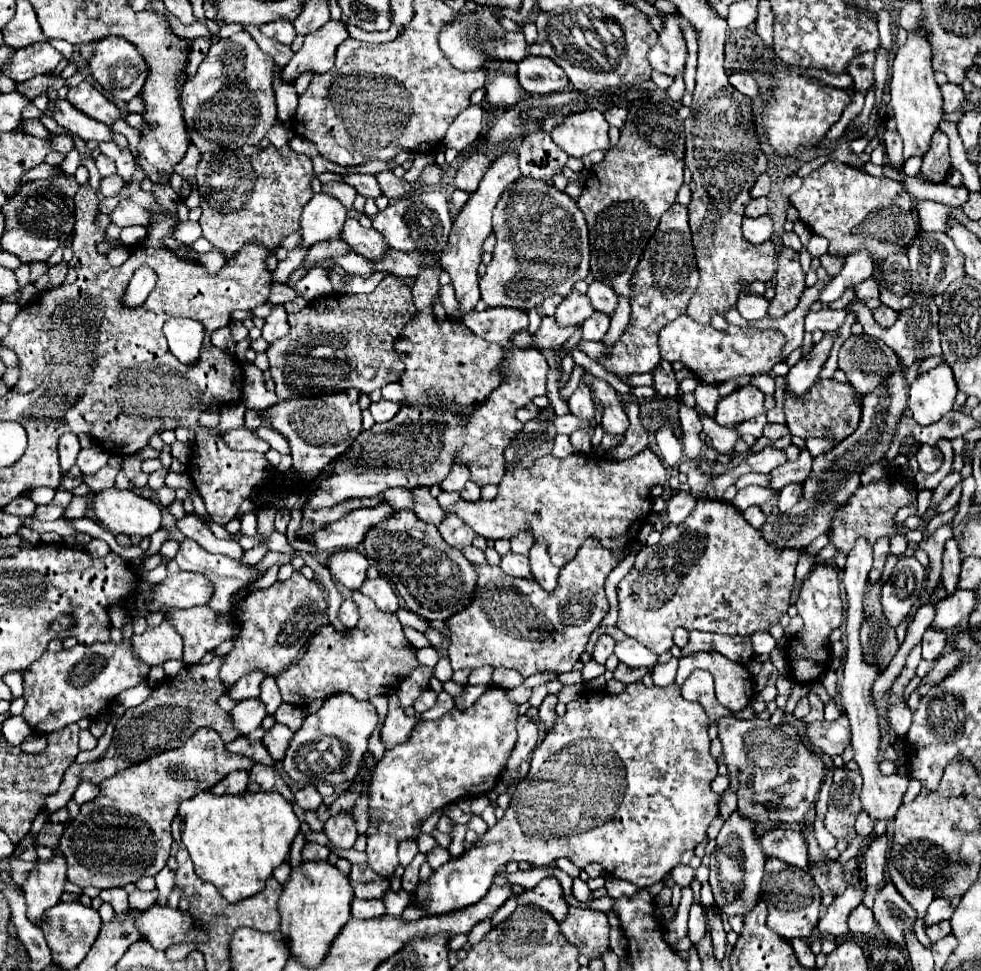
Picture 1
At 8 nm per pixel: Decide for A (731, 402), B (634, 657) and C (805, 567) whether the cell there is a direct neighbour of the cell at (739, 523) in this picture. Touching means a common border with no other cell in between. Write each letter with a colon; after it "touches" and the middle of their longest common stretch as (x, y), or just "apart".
A: apart
B: touches (642, 645)
C: touches (795, 566)

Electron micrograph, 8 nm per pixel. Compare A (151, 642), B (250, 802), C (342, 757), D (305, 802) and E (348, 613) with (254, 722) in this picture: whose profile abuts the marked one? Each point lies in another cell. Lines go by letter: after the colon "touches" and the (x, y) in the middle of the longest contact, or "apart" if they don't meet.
A: apart
B: apart
C: apart
D: apart
E: apart

